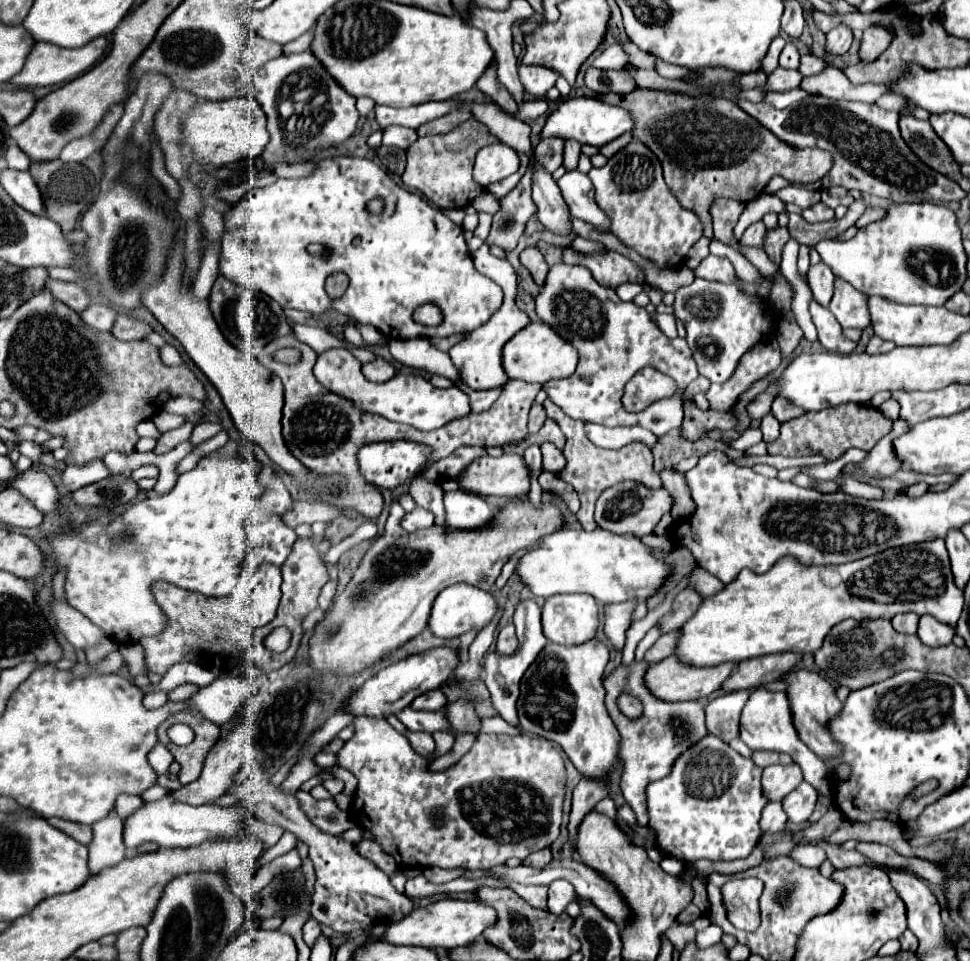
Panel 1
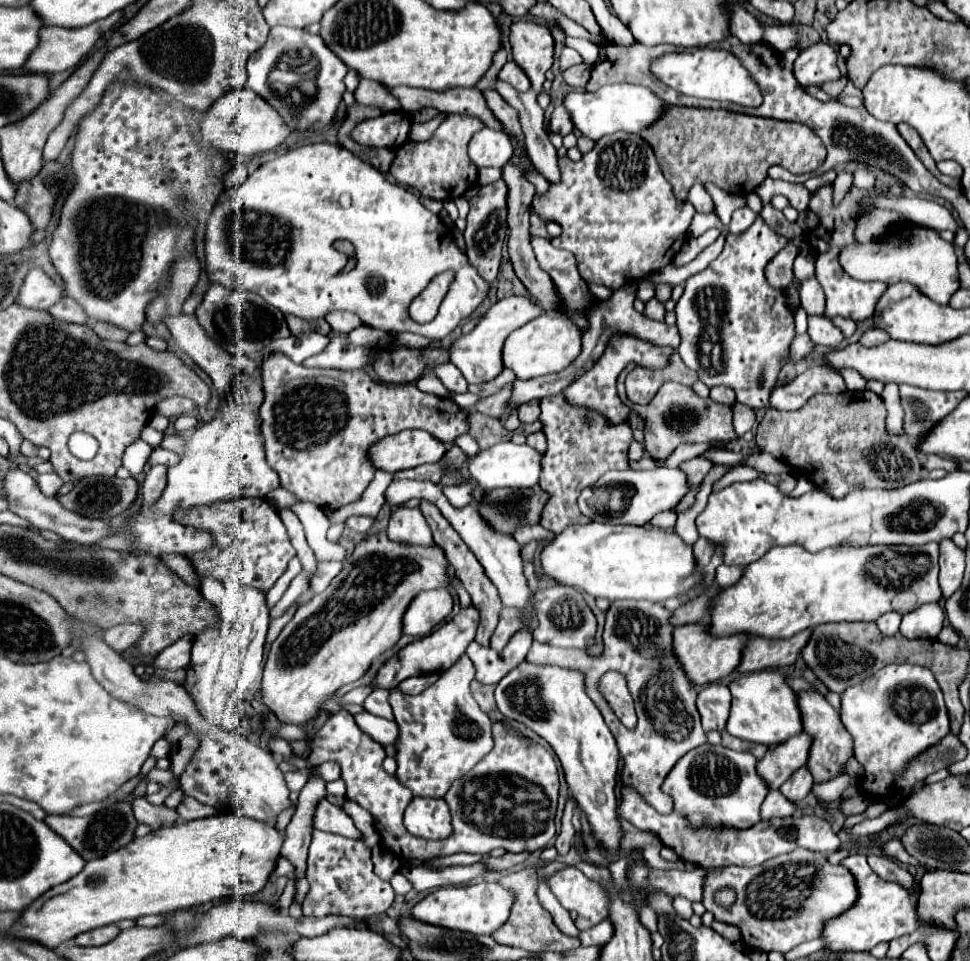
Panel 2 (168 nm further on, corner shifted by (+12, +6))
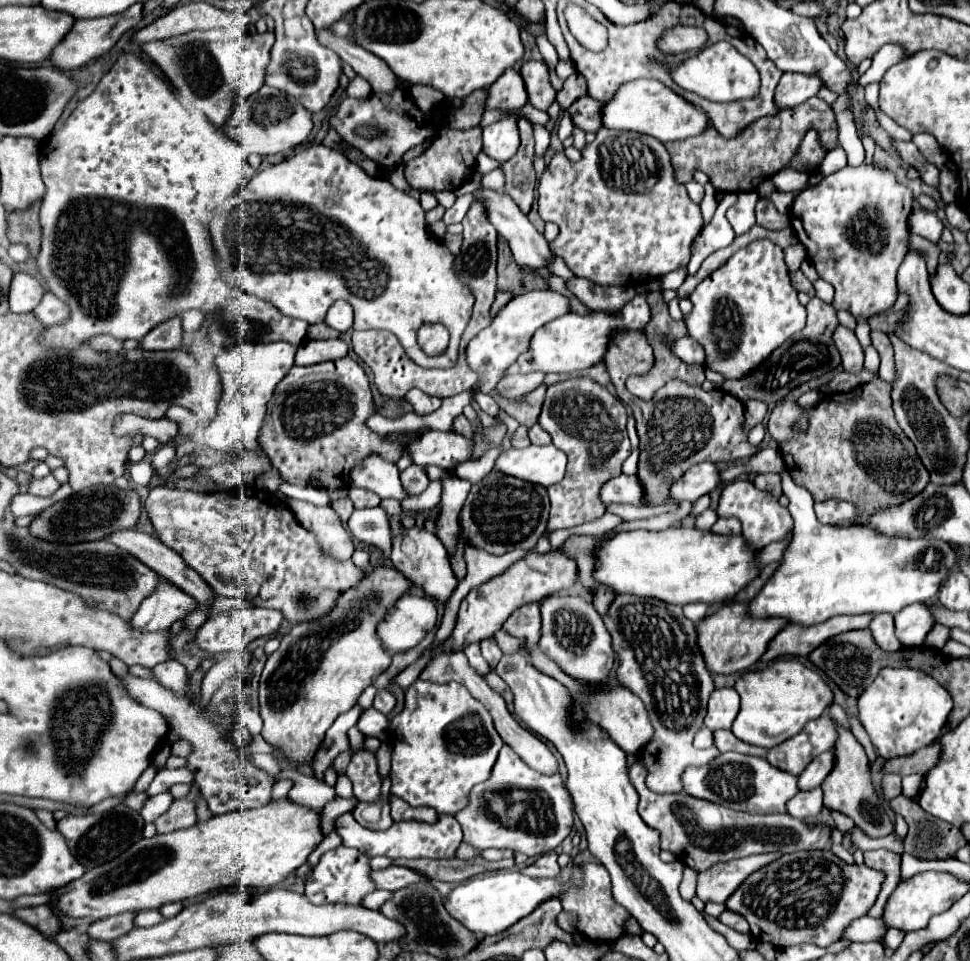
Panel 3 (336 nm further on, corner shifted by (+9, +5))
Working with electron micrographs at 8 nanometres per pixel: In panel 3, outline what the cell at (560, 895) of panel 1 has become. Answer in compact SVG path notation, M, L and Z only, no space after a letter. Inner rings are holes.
M581 863L579 869L583 871L583 881L581 881L579 887L571 887L571 889L563 895L563 899L561 899L563 909L565 909L565 911L575 911L575 913L579 915L579 925L577 925L577 927L579 927L579 931L585 931L585 933L581 933L581 935L585 935L589 941L615 941L615 939L619 939L619 937L623 935L623 921L629 917L629 913L627 913L627 911L623 909L623 905L619 905L619 903L615 903L615 909L613 909L611 877L609 877L605 865L601 865L601 863Z

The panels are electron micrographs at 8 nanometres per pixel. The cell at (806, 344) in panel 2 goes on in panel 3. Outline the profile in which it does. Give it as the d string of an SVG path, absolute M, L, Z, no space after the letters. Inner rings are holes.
M811 297L811 301L807 303L805 329L801 333L797 333L795 337L791 337L791 341L787 341L787 345L775 349L775 353L771 353L767 363L763 363L757 369L757 373L755 373L755 377L751 377L751 381L725 381L723 391L731 393L733 397L739 397L739 401L759 399L759 401L765 401L767 405L781 401L793 387L797 387L813 377L821 377L839 367L841 359L831 341L831 333L835 327L837 327L835 309L829 303L821 301L819 297Z

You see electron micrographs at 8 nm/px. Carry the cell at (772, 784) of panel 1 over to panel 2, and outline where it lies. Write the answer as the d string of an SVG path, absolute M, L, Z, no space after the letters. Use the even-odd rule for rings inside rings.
M800 732L790 740L770 746L766 756L758 760L758 774L768 782L772 790L778 790L800 766L808 760L808 748L812 744L812 736Z

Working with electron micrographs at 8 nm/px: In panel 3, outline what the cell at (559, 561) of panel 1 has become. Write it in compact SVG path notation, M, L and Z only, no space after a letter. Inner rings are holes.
M669 527L665 531L621 531L595 547L595 569L593 579L597 585L611 587L617 595L653 597L671 605L687 603L711 603L723 605L735 597L753 577L757 577L757 565L753 563L755 549L747 549L743 537L723 537L711 531L699 531L695 527Z

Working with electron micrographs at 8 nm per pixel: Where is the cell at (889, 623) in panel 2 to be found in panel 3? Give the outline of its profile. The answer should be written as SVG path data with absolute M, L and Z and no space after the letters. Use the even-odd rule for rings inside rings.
M877 613L869 625L873 637L875 637L875 643L881 647L881 649L887 649L887 651L897 651L901 649L903 645L897 641L895 637L895 623L893 623L893 615L889 613Z

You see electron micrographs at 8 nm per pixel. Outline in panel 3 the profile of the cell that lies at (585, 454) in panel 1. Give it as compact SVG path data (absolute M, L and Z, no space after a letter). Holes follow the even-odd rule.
M579 377L559 381L547 387L539 425L551 435L553 445L565 451L569 463L565 477L547 487L551 499L551 515L547 531L571 529L589 521L599 519L605 509L597 497L599 485L621 473L623 461L631 455L627 437L627 409L599 383Z

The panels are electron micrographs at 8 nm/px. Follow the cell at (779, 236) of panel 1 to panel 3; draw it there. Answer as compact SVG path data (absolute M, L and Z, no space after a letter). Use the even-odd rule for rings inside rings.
M757 239L729 257L725 265L703 279L689 295L693 309L685 315L689 335L705 349L705 369L721 373L725 379L743 379L751 375L767 357L781 347L791 335L805 327L805 307L797 299L797 291L791 287L789 273L783 261L783 249L771 239Z

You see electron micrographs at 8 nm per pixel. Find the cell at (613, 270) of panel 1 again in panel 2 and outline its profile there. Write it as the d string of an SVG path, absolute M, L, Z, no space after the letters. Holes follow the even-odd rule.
M626 132L602 136L596 146L582 156L582 160L572 162L568 156L564 156L558 158L558 166L560 182L550 182L550 188L544 194L536 194L532 208L538 218L552 220L562 226L562 234L552 238L552 244L574 254L578 272L586 282L616 290L622 284L636 282L672 262L688 236L688 226L696 210L690 202L676 200L672 186L660 172L652 146L642 136Z

